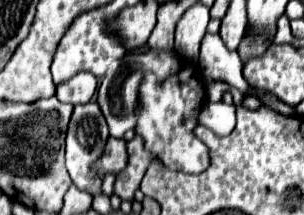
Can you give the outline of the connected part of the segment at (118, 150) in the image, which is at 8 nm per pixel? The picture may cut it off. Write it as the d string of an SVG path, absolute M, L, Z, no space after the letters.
M108 138L106 150L98 162L98 170L106 172L122 172L128 164L128 150L124 138Z

